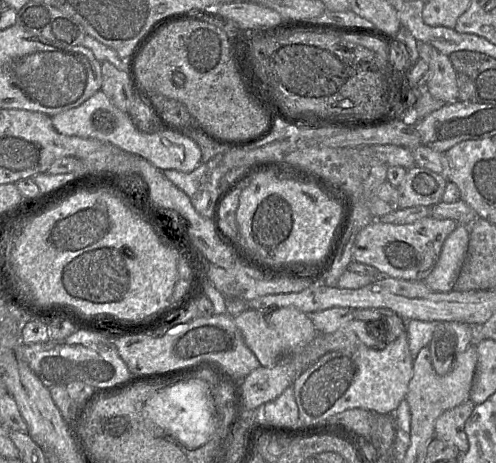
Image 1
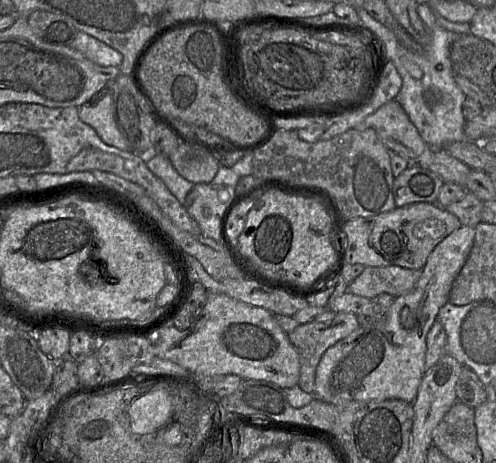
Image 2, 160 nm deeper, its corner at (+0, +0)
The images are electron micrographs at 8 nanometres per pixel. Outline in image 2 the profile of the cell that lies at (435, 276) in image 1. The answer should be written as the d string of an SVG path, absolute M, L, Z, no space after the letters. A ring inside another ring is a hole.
M461 225L436 245L430 253L414 289L395 298L383 319L378 323L360 326L346 338L331 346L316 368L314 399L326 403L355 401L383 401L399 399L412 403L417 395L425 371L426 337L433 326L440 308L449 301L454 280L462 269L473 246L475 228Z

